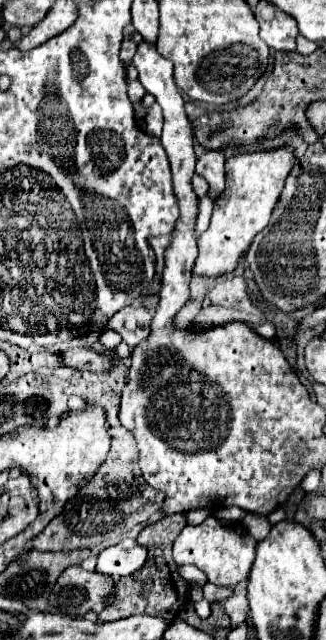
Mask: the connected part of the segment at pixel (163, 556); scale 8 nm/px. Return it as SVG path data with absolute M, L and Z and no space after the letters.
M167 515L161 521L147 525L141 533L139 533L139 543L149 547L149 559L147 565L143 567L143 571L135 573L135 577L127 577L119 583L115 583L115 593L117 593L117 601L111 607L105 607L99 613L99 621L117 621L129 615L139 615L139 613L147 613L147 615L161 615L161 617L175 617L175 607L177 611L181 609L183 603L187 603L187 591L189 591L189 583L185 583L179 573L175 571L175 563L171 559L171 543L175 541L175 537L181 533L181 529L185 527L185 515Z

